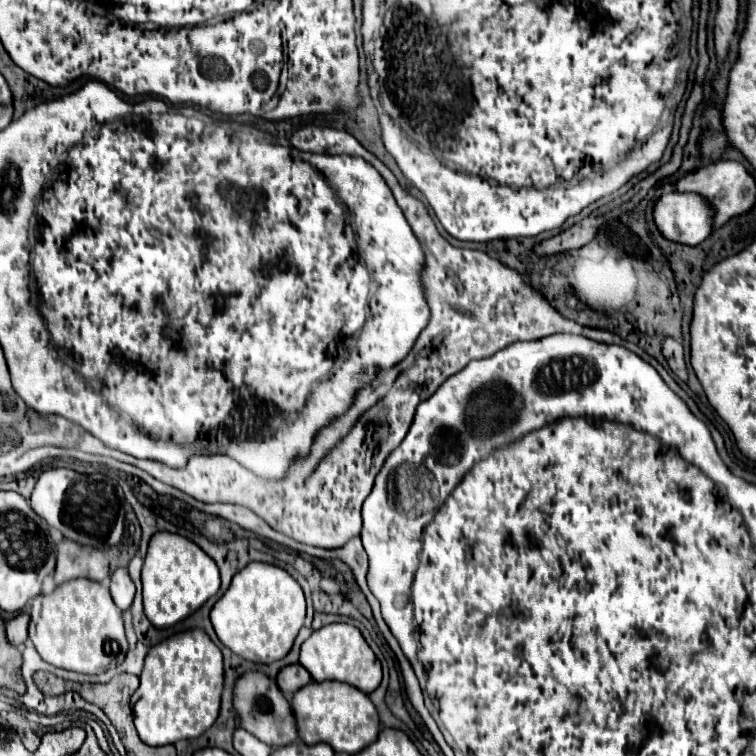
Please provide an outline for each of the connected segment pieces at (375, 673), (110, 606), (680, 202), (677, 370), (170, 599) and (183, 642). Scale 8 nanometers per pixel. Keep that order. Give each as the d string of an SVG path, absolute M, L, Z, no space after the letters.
M328 624L328 626L322 626L320 630L312 632L312 636L302 644L300 664L318 682L340 680L340 682L348 682L348 684L360 688L366 694L374 692L382 680L382 666L380 666L376 654L366 644L360 630L350 624Z
M70 580L68 584L55 582L55 586L42 586L40 594L30 606L30 640L34 642L44 662L80 674L106 672L108 668L118 666L128 652L122 612L116 608L114 600L110 598L110 590L102 584L96 584L94 580Z
M662 194L652 216L660 234L670 242L698 246L712 232L712 206L696 194Z
M668 336L668 338L664 338L664 342L662 342L662 354L664 354L668 366L672 368L672 372L674 372L682 382L686 382L688 374L686 374L686 362L684 362L684 348L682 348L682 344Z
M156 532L150 538L148 554L142 566L144 612L156 628L172 626L194 614L220 588L220 572L216 562L192 540L172 534Z
M200 628L174 634L152 646L144 658L140 686L130 698L140 740L148 746L166 746L204 734L218 718L222 680L222 652Z

